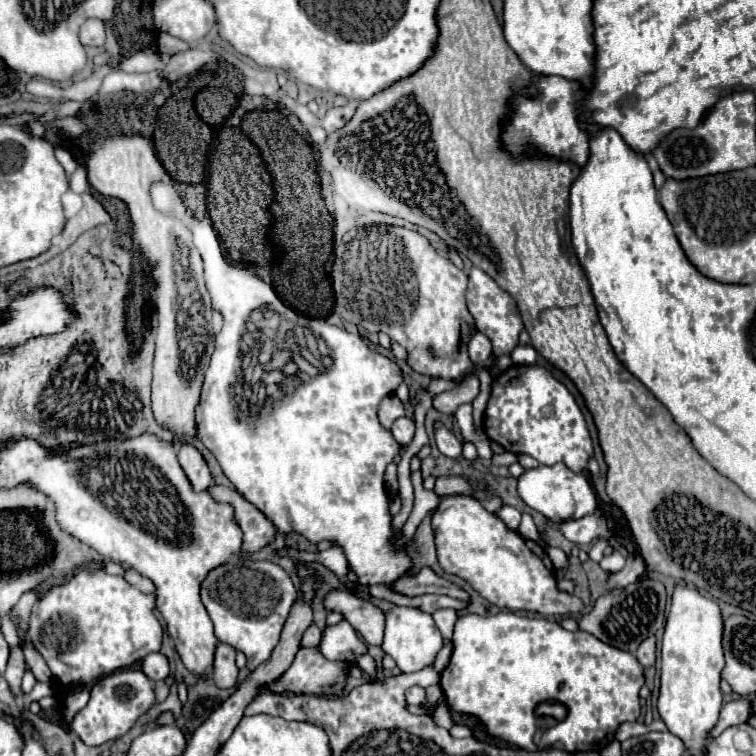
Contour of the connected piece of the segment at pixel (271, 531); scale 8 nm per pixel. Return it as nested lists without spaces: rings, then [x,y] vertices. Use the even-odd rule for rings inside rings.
[[[214,486],[214,490],[210,492],[212,496],[216,496],[216,500],[228,502],[234,506],[236,520],[244,532],[244,544],[242,544],[244,554],[254,554],[260,548],[274,542],[276,526],[266,518],[262,510],[250,504],[238,490],[228,488],[228,486]]]

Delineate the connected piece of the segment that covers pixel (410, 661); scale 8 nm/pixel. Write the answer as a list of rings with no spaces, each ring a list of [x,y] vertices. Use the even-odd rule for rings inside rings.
[[[384,602],[380,606],[380,610],[386,616],[386,634],[384,634],[382,650],[396,660],[398,668],[402,672],[418,672],[426,666],[432,666],[436,654],[442,648],[442,636],[440,636],[440,630],[436,628],[432,616],[418,608],[398,606],[392,602]]]

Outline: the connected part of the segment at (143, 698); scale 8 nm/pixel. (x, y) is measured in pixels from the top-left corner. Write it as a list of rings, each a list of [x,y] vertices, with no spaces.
[[[118,670],[110,676],[100,678],[92,690],[88,704],[76,712],[72,720],[72,730],[82,738],[88,746],[100,746],[108,740],[116,740],[124,736],[134,722],[154,706],[154,690],[150,680],[140,670]]]

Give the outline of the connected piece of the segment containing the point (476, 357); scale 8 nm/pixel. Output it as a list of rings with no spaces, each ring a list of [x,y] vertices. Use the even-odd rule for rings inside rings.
[[[476,332],[476,334],[472,336],[470,344],[468,344],[468,356],[470,356],[470,360],[472,360],[474,364],[478,364],[478,362],[484,362],[486,358],[490,358],[490,354],[492,354],[492,344],[490,344],[490,340],[488,340],[484,334]]]

